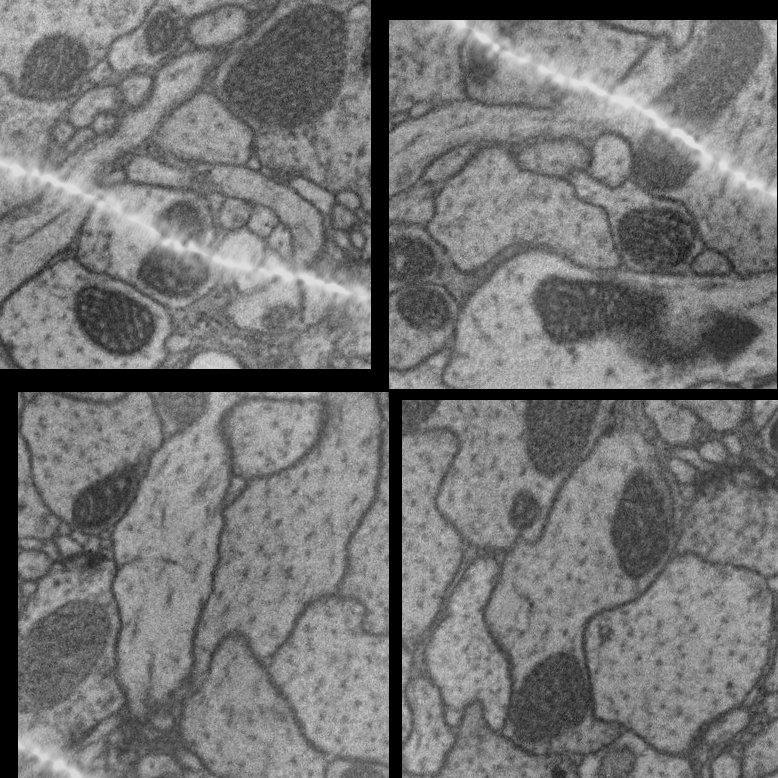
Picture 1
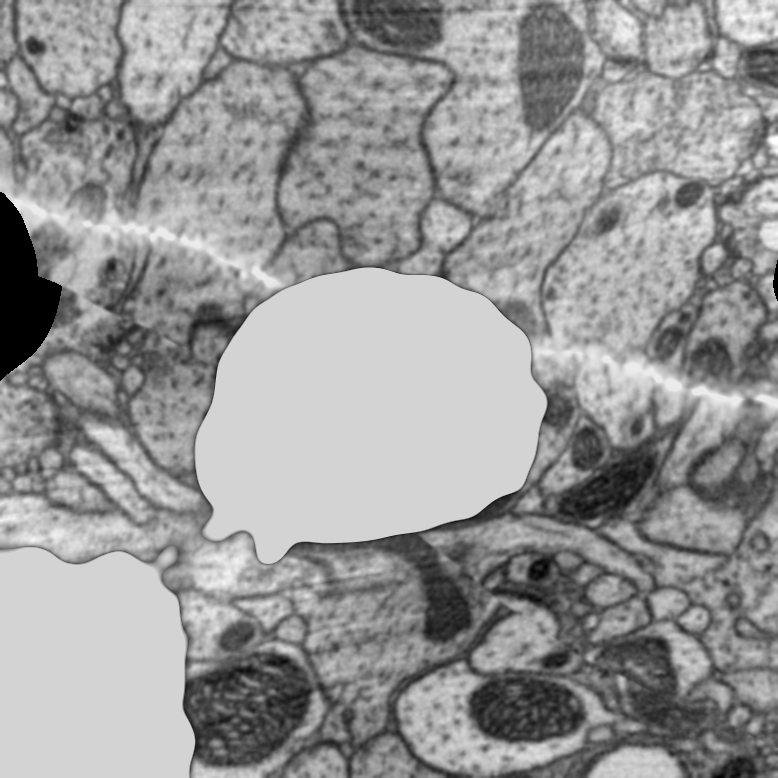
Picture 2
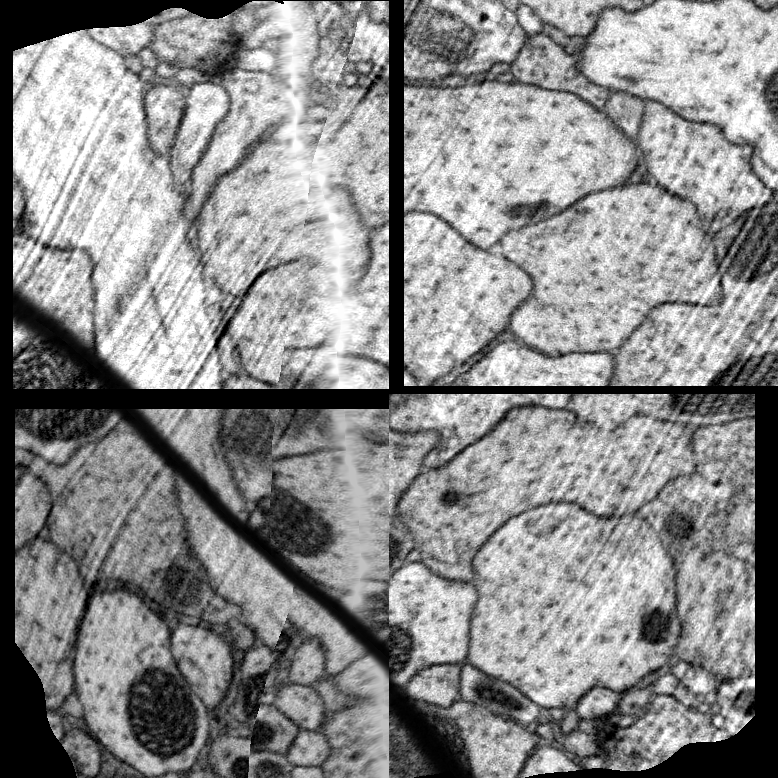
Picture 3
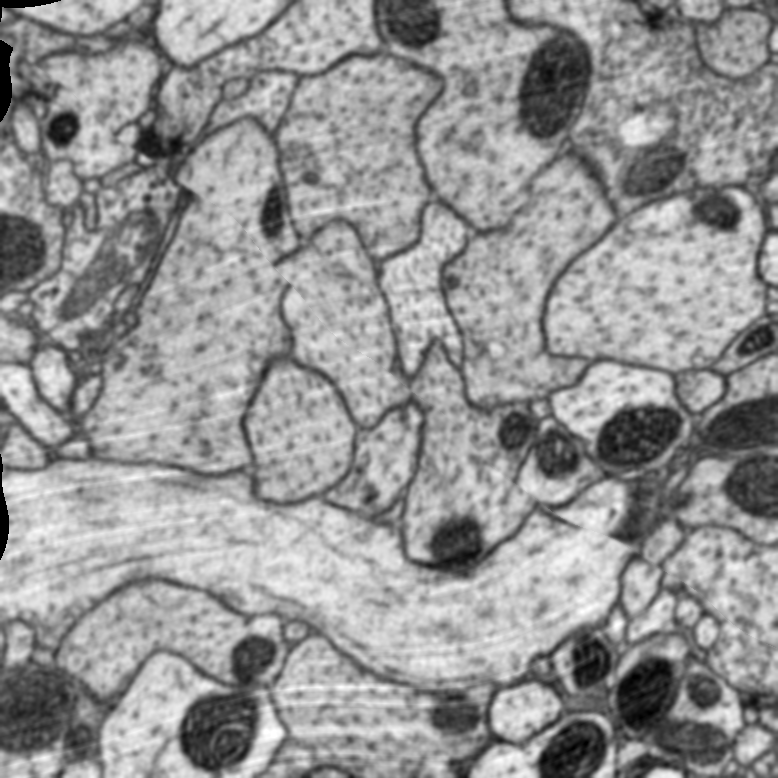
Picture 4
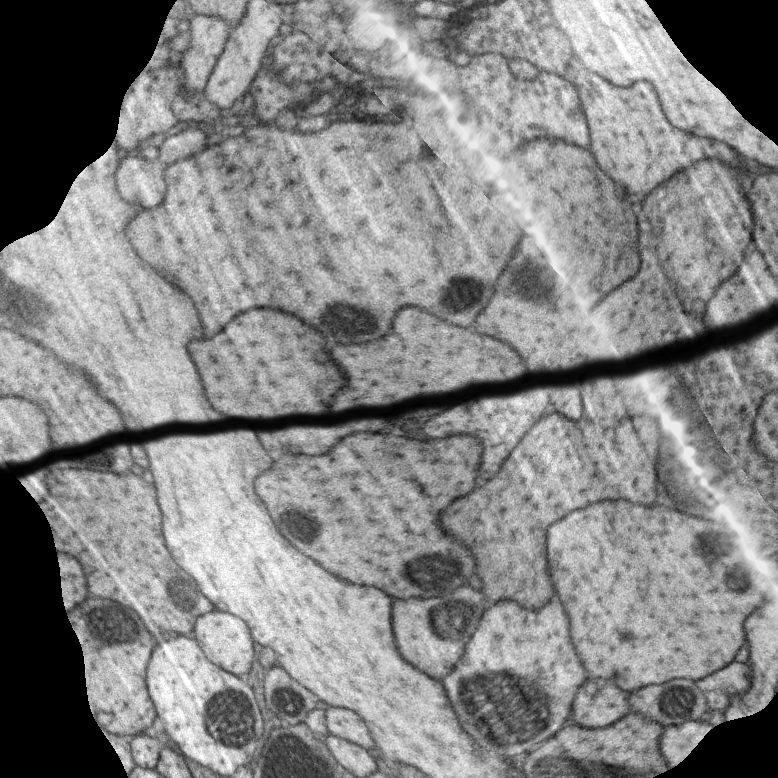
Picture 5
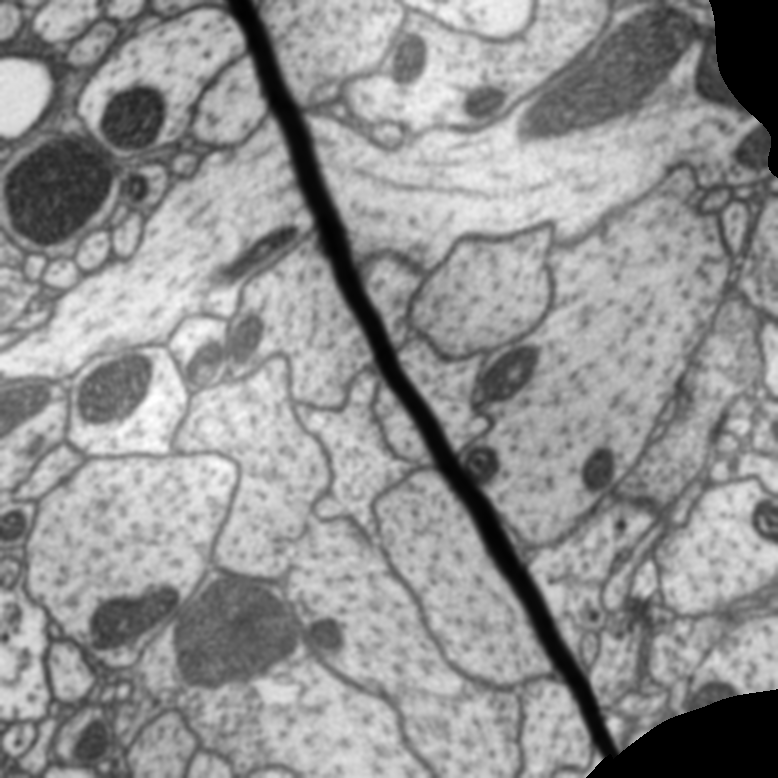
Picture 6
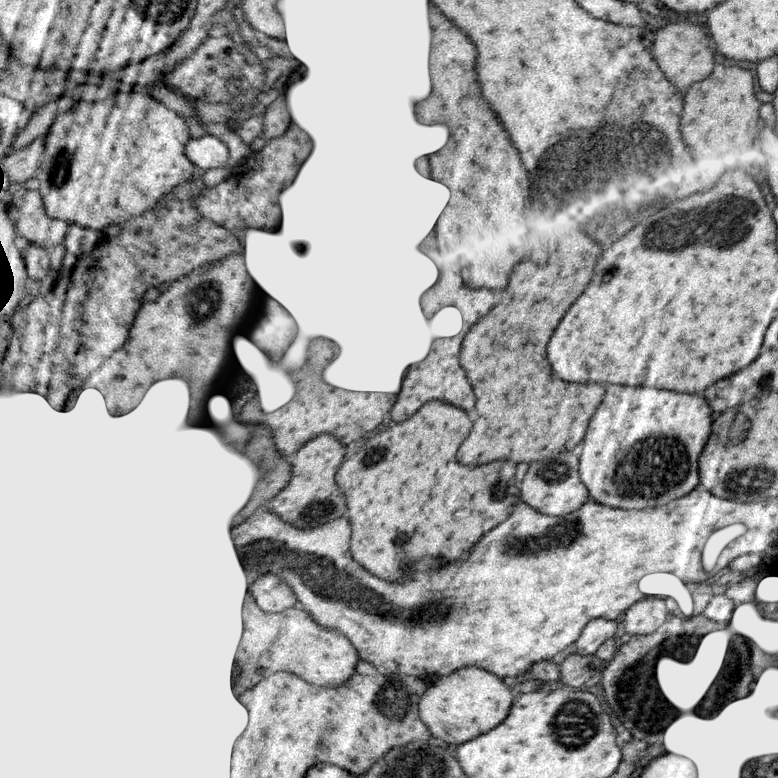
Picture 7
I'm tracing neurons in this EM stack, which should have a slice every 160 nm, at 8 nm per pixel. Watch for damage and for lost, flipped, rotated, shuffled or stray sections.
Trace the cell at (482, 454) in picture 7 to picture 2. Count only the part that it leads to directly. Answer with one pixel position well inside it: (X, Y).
(502, 266)

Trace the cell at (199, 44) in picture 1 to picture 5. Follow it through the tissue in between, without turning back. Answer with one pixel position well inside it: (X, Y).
(595, 703)

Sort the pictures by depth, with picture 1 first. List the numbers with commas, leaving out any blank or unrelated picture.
1, 2, 3, 4, 5, 6, 7

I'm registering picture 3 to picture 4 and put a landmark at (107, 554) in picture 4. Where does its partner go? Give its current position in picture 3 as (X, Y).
(103, 247)

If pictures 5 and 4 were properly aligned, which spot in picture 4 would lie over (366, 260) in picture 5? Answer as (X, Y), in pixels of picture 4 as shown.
(241, 310)

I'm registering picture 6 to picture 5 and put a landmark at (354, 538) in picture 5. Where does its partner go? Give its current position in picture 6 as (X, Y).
(289, 300)

